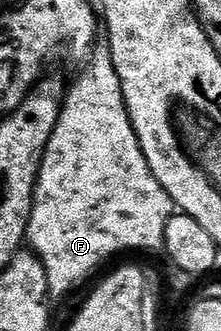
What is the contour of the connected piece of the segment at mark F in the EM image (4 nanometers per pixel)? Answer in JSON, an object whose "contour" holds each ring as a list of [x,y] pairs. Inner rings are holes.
{"contour":[[[106,41],[95,42],[85,65],[79,79],[66,91],[57,126],[49,136],[27,221],[26,245],[43,265],[48,292],[55,300],[69,293],[78,282],[85,281],[106,258],[122,250],[158,251],[163,244],[165,224],[169,224],[177,210],[174,200],[161,188],[141,152]]]}

